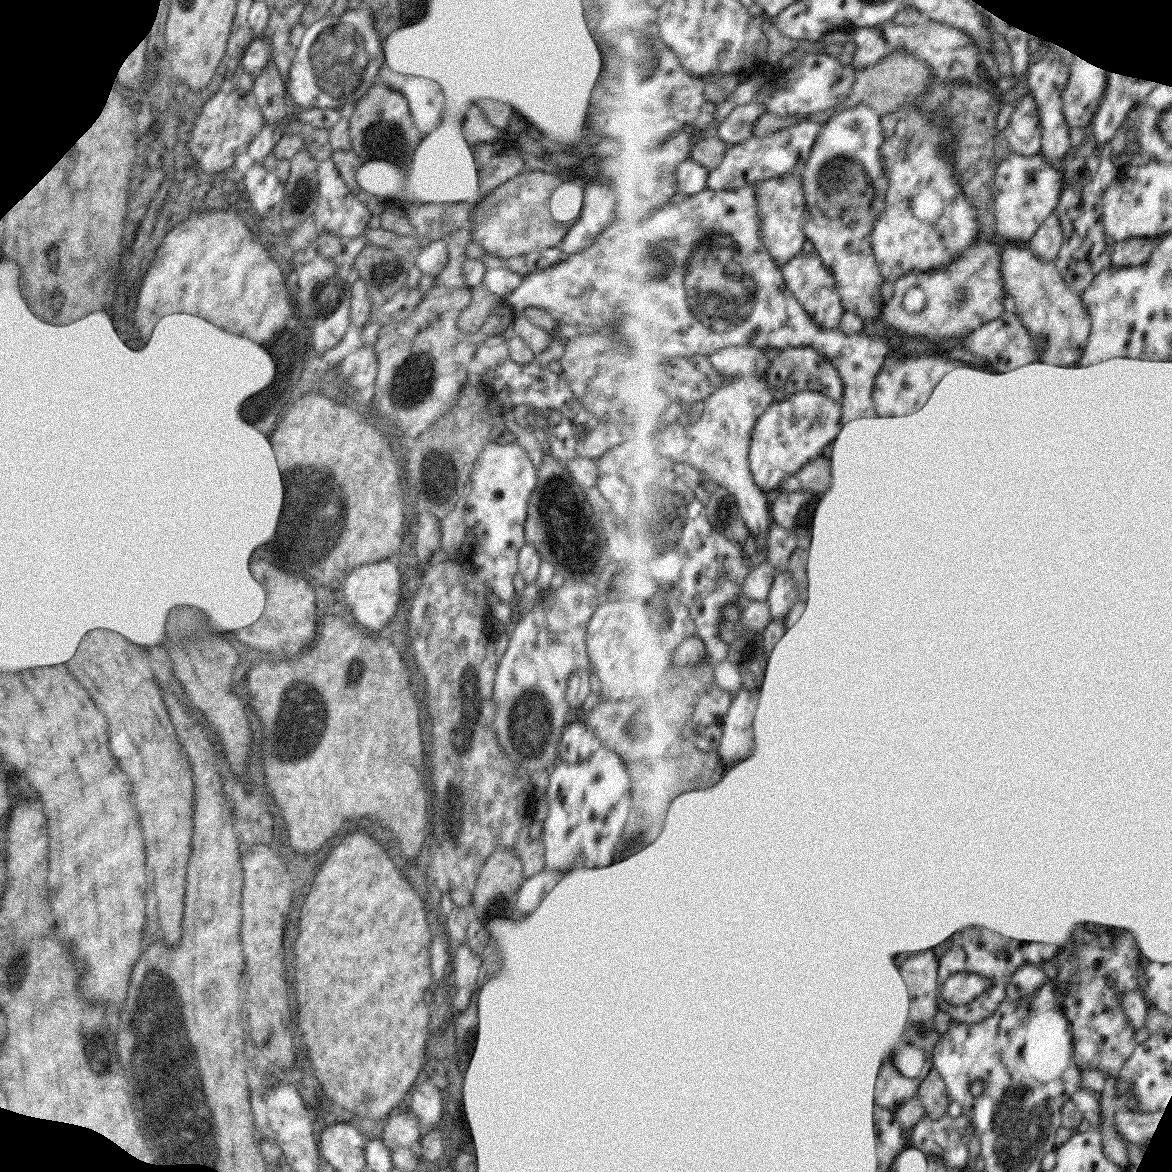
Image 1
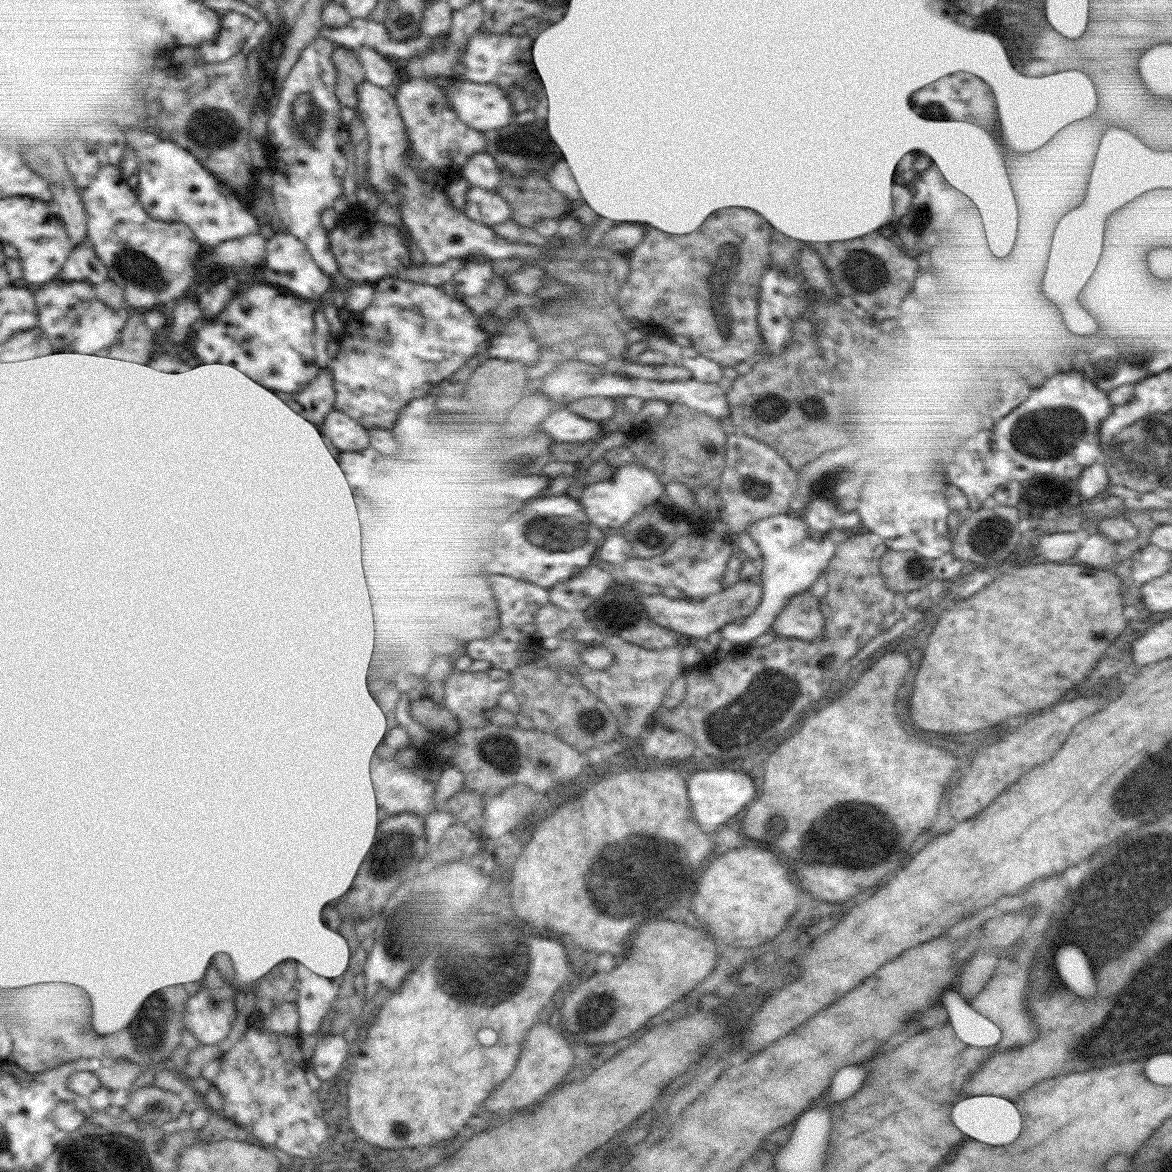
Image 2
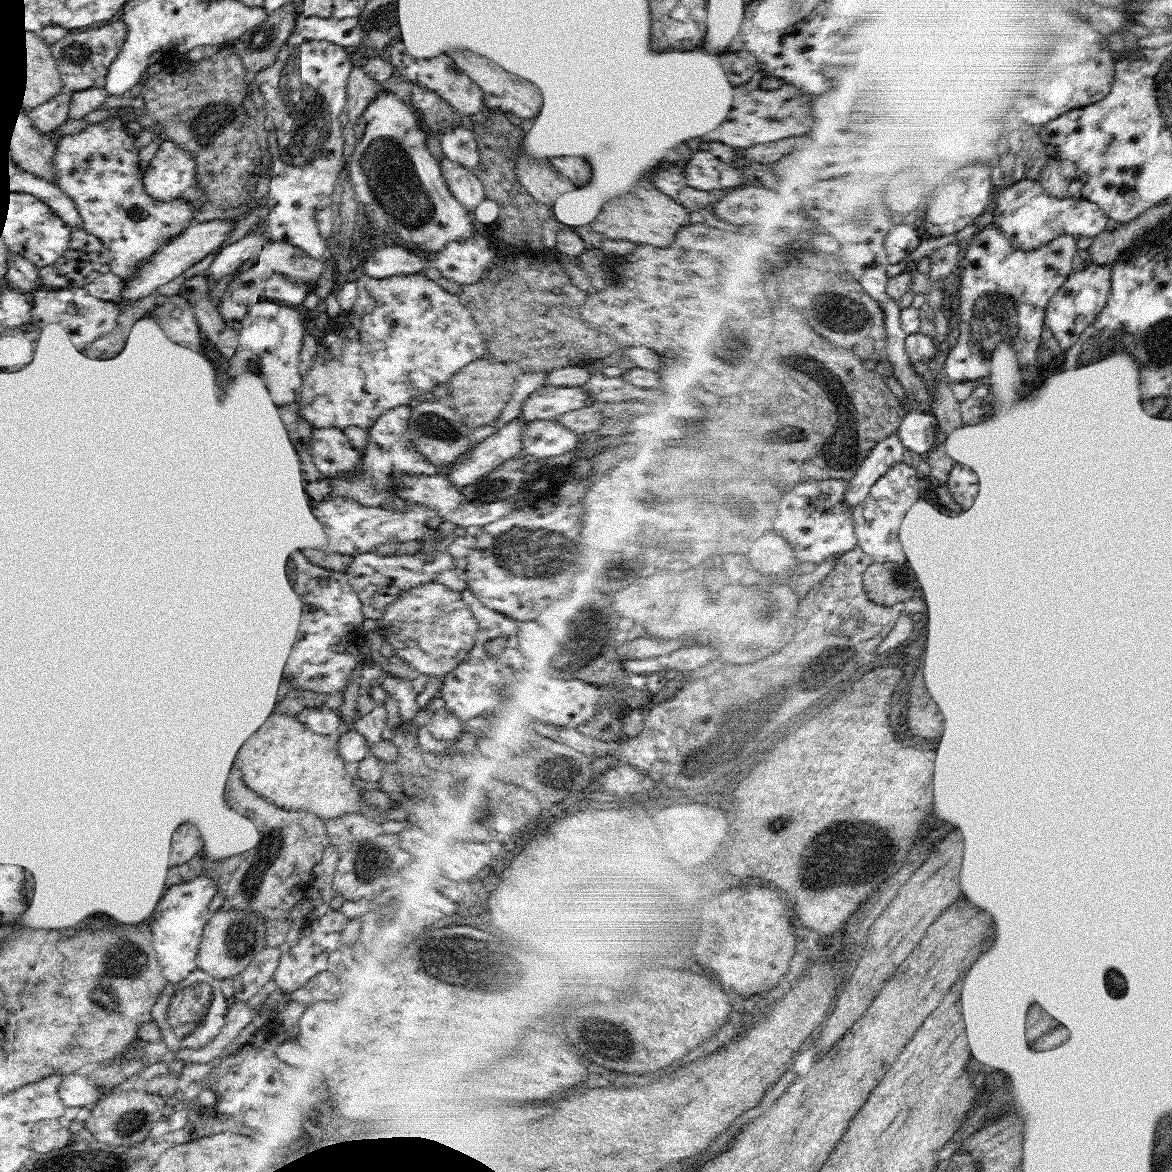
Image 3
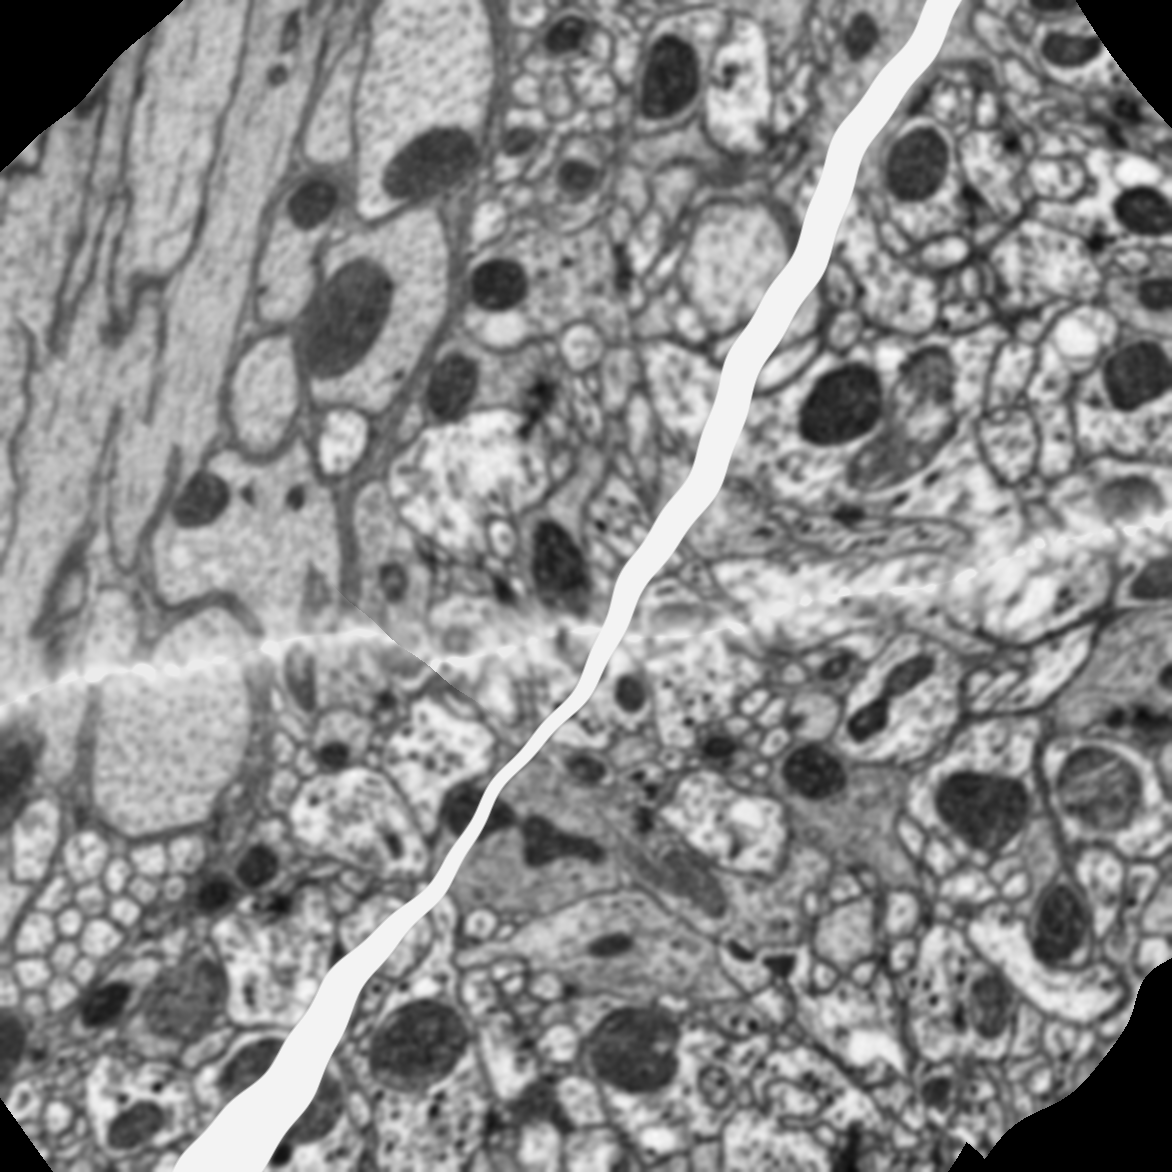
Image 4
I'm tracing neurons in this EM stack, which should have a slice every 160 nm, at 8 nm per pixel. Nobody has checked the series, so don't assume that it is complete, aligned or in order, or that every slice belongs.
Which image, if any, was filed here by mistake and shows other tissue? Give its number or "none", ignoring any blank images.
none

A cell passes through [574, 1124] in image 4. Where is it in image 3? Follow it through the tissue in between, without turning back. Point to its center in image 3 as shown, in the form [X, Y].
[904, 194]

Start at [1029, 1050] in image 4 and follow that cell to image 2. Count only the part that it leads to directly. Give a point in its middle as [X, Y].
[436, 17]

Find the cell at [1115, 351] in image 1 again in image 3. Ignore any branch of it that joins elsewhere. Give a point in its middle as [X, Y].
[97, 168]

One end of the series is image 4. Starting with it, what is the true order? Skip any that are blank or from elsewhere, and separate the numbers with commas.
4, 1, 3, 2

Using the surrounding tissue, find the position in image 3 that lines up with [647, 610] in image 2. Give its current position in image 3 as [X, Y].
[612, 645]

